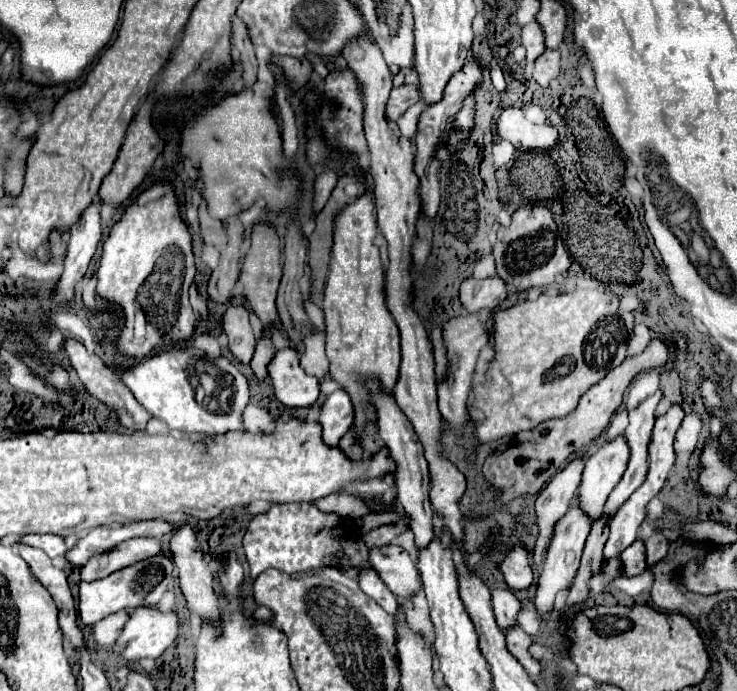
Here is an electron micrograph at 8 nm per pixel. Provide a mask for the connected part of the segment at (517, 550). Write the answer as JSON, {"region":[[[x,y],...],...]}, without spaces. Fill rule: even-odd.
{"region":[[[517,543],[505,553],[499,571],[511,589],[527,589],[533,583],[533,569],[529,565],[529,555],[521,543]]]}

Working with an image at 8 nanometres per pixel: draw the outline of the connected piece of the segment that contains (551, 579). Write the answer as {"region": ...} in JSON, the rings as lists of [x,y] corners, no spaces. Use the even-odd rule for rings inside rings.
{"region":[[[577,499],[575,503],[569,507],[569,511],[555,523],[553,527],[553,537],[549,541],[549,547],[545,551],[545,559],[543,559],[543,569],[541,569],[541,577],[539,577],[539,585],[537,585],[537,597],[535,597],[535,605],[539,609],[539,613],[551,611],[553,603],[555,603],[555,595],[557,591],[561,591],[563,587],[571,585],[571,579],[575,577],[575,571],[579,569],[579,559],[581,559],[581,551],[585,545],[585,539],[591,531],[591,517],[579,507]]]}

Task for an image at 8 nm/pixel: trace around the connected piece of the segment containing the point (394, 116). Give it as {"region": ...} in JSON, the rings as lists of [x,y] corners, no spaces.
{"region":[[[417,85],[395,87],[391,91],[389,105],[387,105],[387,119],[397,121],[411,105],[415,105],[419,101],[419,97],[421,97],[421,93],[419,93],[419,87]]]}

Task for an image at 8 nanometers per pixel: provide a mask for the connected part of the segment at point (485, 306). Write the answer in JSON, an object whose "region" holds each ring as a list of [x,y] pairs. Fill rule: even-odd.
{"region":[[[495,275],[489,279],[467,277],[461,283],[461,303],[469,313],[493,311],[507,297],[507,283]]]}

